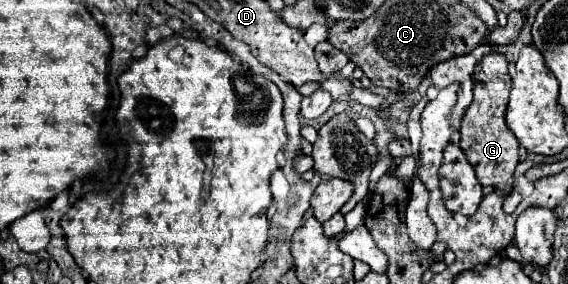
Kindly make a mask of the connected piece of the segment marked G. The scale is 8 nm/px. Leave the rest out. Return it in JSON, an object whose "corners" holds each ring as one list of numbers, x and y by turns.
{"corners":[[497,51,485,53,475,63,473,81,475,81,473,101,467,107,459,127,459,133,461,133,459,147,465,153,467,161,473,165,481,185,493,185,495,189,509,193,513,189,513,171,519,163,519,155,517,155,519,141,505,123,505,111,507,111,509,89,511,89,507,57]]}

